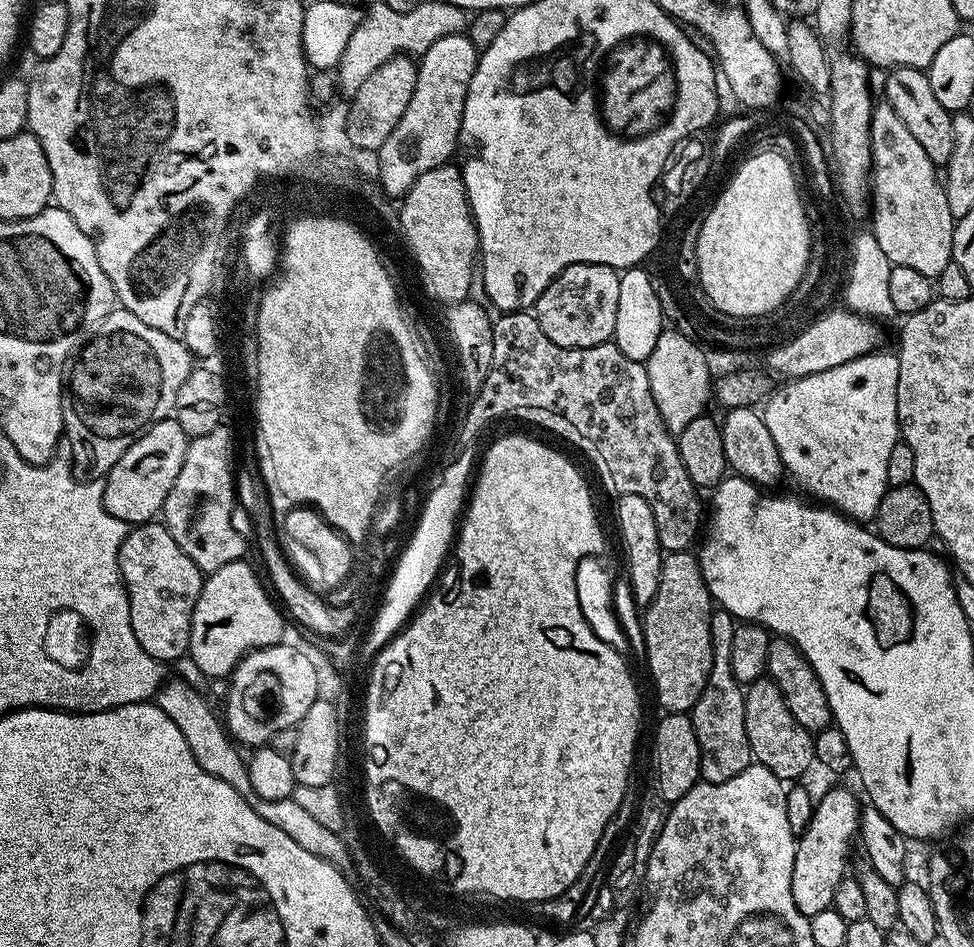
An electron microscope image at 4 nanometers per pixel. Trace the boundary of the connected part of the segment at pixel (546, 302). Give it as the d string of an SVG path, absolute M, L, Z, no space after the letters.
M571 264L559 272L542 290L534 305L534 315L542 326L542 334L563 348L589 348L607 344L615 334L615 323L618 315L618 288L621 273L605 264Z

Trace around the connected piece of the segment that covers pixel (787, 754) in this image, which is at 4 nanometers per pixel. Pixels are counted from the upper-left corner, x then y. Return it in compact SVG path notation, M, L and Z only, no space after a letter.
M761 678L747 685L744 705L746 706L746 738L750 742L755 763L766 766L766 770L770 770L780 780L799 781L796 779L808 767L813 767L814 736L797 722L794 714L790 714L790 706L786 706L786 698L782 698L782 690L778 690L778 686L770 678Z

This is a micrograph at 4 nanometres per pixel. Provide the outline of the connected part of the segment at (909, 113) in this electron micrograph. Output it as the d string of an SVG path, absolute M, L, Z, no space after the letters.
M893 68L887 73L884 80L886 102L891 105L906 128L914 138L918 138L918 146L926 150L926 158L930 158L937 166L946 166L950 162L950 154L954 154L954 126L952 125L953 113L938 102L934 89L930 86L927 71L918 68Z

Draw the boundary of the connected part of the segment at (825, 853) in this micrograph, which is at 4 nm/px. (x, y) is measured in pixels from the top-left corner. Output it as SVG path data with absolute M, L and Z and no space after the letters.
M832 788L821 800L819 797L815 801L812 821L809 822L808 829L799 833L796 841L792 875L794 906L798 906L804 916L810 918L818 914L818 910L832 907L838 882L842 882L849 871L848 851L852 848L852 840L854 844L858 836L861 807L861 801L856 801L855 794L848 788Z

